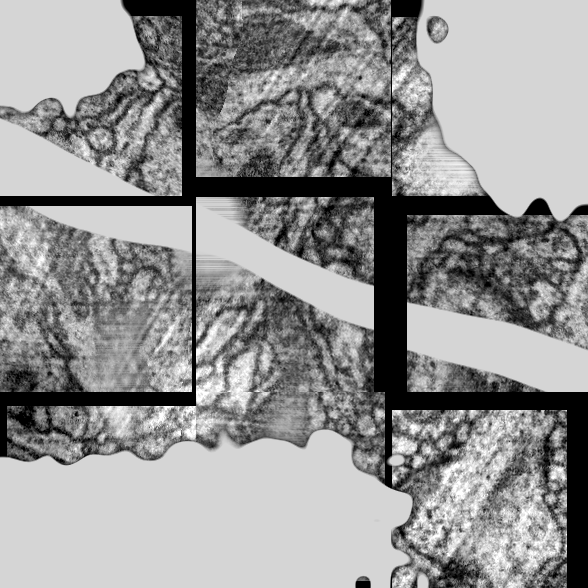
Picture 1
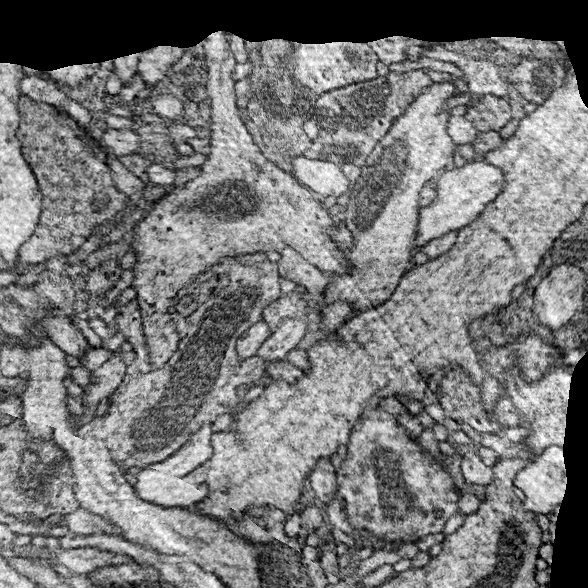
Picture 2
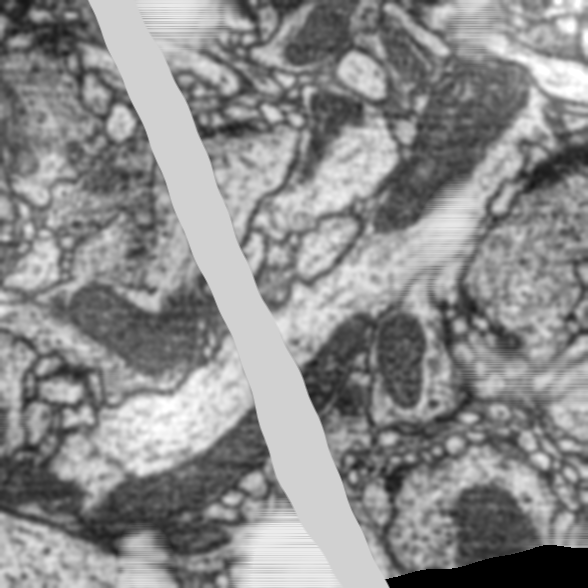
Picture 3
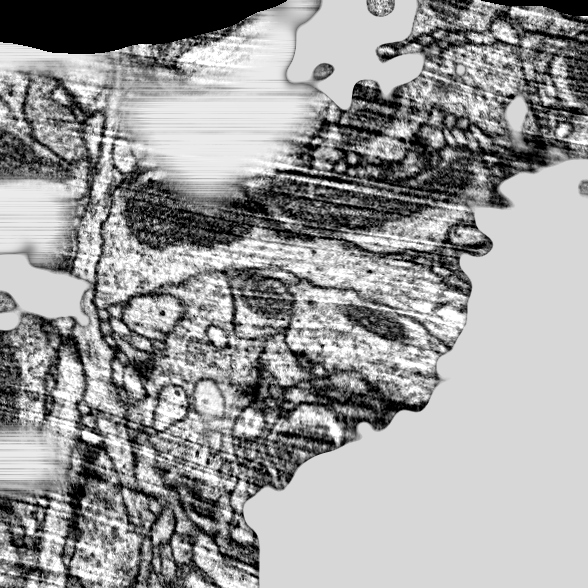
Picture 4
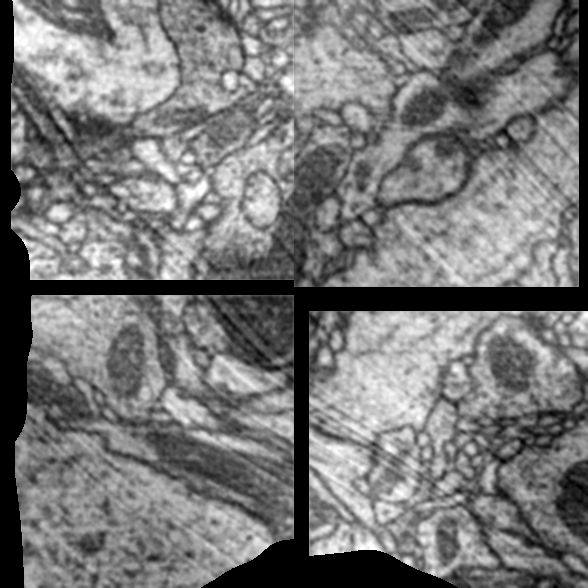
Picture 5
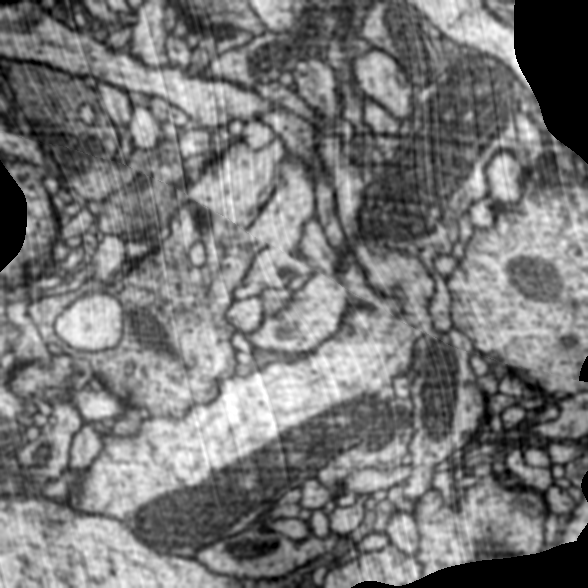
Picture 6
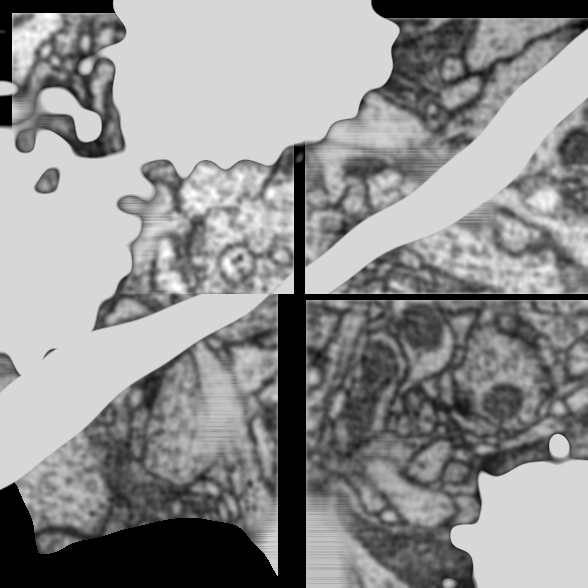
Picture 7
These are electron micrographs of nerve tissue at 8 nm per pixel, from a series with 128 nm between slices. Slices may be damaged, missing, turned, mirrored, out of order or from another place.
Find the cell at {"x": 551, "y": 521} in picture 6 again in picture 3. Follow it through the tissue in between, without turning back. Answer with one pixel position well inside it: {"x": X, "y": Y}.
{"x": 563, "y": 520}

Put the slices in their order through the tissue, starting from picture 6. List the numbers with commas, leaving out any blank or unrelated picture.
6, 3, 5, 2, 1, 7, 4

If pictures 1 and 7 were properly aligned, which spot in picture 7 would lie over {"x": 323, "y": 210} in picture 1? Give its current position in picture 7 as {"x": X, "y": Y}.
{"x": 400, "y": 259}

